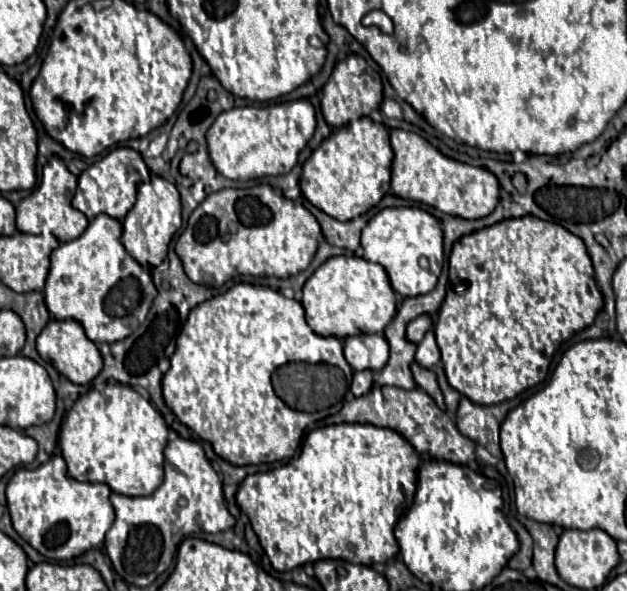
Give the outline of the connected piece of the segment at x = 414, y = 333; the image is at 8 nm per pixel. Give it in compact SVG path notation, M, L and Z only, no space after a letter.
M421 315L417 319L413 319L409 325L407 325L407 339L411 343L419 343L423 339L423 335L427 333L427 329L431 327L431 317L429 315Z

